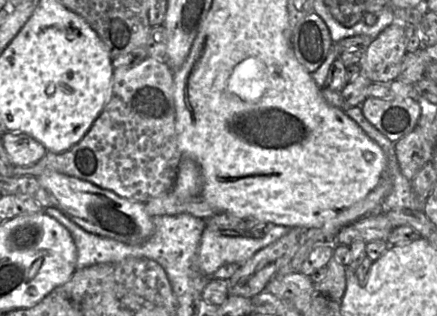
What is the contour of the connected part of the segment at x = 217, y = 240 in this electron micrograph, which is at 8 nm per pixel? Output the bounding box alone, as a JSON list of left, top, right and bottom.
[196,223,289,278]

